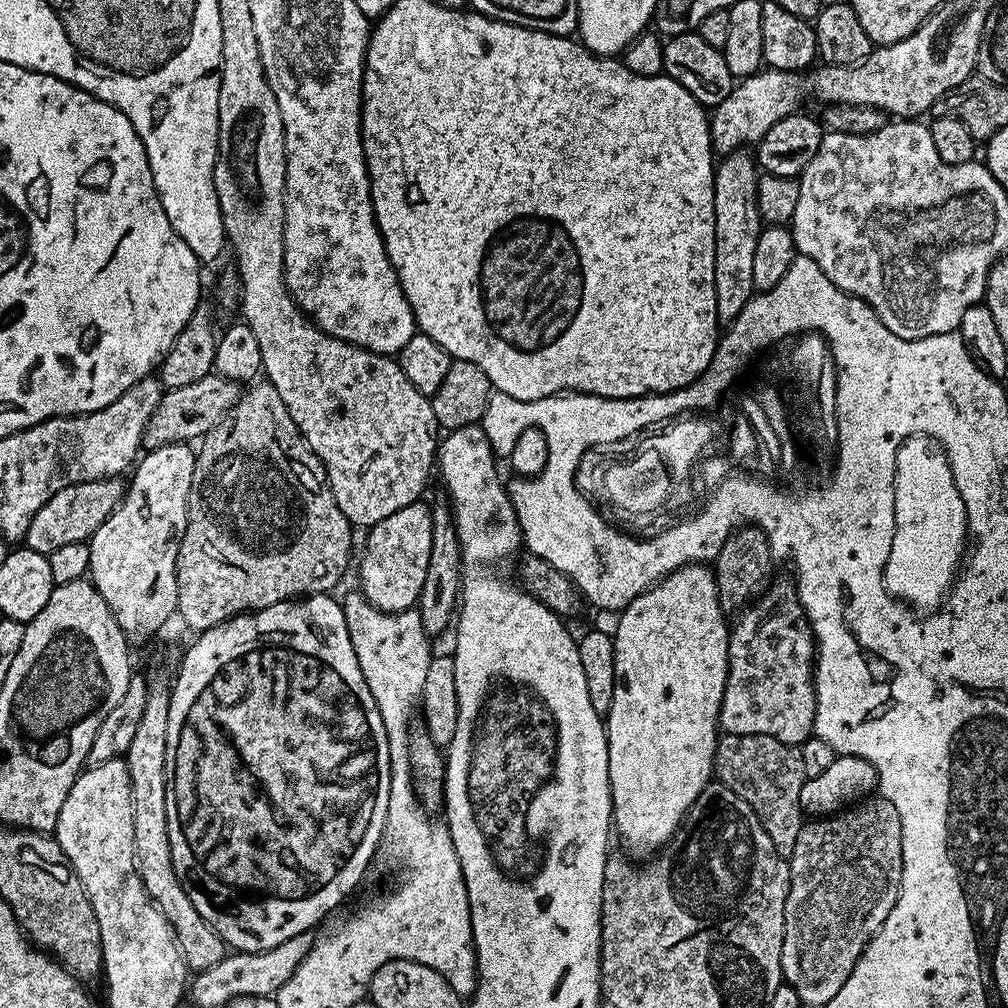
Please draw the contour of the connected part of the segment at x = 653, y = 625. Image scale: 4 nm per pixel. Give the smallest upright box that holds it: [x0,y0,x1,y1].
[606,562,729,853]

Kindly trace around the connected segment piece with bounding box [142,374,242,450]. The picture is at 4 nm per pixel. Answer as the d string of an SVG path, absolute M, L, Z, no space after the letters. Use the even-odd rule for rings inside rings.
M215 374L198 378L198 382L190 382L190 386L167 389L160 397L160 404L148 418L142 437L143 447L151 450L160 448L163 444L179 444L202 438L227 416L241 391L241 385L237 381Z

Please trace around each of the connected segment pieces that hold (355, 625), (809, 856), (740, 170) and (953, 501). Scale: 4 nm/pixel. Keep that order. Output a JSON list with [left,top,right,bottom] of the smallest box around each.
[[341,590,432,694],[780,794,902,1006],[714,150,762,326],[884,438,969,609]]

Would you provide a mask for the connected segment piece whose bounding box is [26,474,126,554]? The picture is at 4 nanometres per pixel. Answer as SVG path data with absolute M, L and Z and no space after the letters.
M116 474L101 476L94 480L71 484L62 490L58 490L58 494L54 494L54 498L50 498L50 502L46 502L46 506L42 506L42 510L38 510L38 514L34 514L34 522L30 524L30 530L26 537L27 547L34 551L49 554L54 550L61 549L62 546L91 540L92 535L98 530L98 526L102 526L102 522L106 522L106 518L110 518L110 514L124 499L126 484L125 481L122 482L120 479L121 477Z

